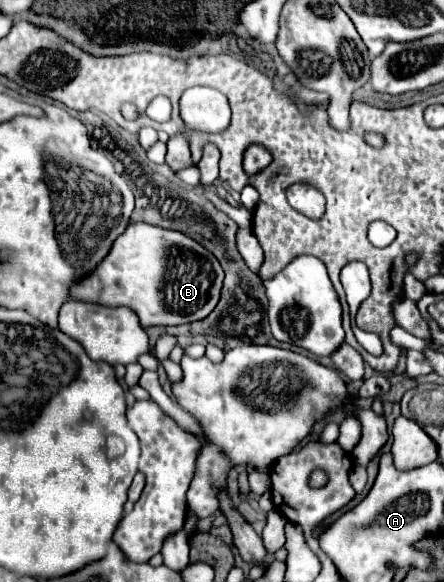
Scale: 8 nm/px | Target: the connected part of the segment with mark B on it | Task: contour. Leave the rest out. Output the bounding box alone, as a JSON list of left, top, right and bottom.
[72,223,224,327]

